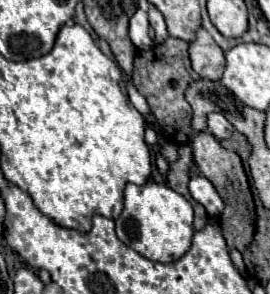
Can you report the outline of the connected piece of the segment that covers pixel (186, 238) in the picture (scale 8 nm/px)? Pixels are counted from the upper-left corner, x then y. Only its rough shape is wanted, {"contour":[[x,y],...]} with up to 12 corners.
{"contour":[[128,183],[116,235],[146,259],[192,243],[192,205],[168,185]]}

